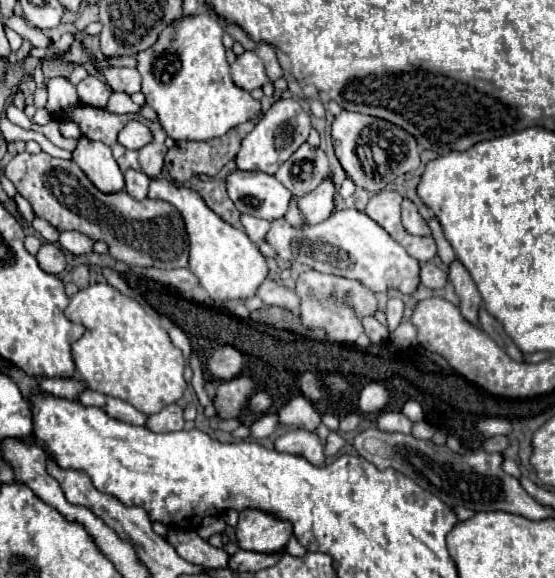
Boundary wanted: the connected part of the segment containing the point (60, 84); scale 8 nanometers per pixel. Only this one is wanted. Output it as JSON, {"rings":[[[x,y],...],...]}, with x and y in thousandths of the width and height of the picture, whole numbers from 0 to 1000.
{"rings":[[[101,131],[101,135],[86,138],[86,180],[83,180],[86,194],[94,194],[101,201],[119,183],[141,183],[141,176],[144,173],[137,163],[137,149],[130,142],[123,142],[123,135]]]}

